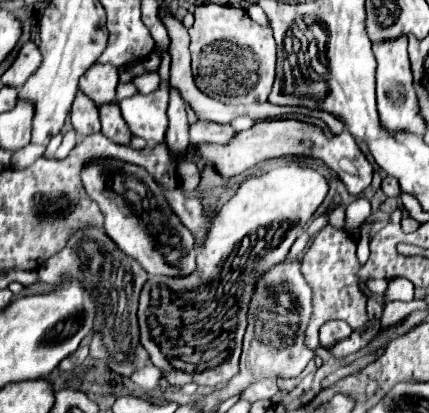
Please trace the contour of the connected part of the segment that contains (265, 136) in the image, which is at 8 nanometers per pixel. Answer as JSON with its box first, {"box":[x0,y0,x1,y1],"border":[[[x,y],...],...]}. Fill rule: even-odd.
{"box":[198,120,372,196],"border":[[[264,120],[264,122],[258,122],[250,130],[244,130],[240,134],[236,134],[228,146],[204,144],[204,146],[200,146],[198,154],[204,156],[206,160],[214,162],[214,166],[218,168],[218,172],[222,176],[228,176],[228,178],[238,176],[238,174],[246,172],[248,168],[252,168],[252,166],[268,160],[268,158],[280,158],[280,156],[312,156],[312,158],[324,160],[338,174],[338,178],[346,184],[346,188],[348,188],[348,192],[352,196],[358,196],[372,182],[372,164],[360,152],[358,144],[354,142],[354,138],[352,138],[352,134],[348,130],[344,130],[340,136],[328,136],[320,128],[316,128],[312,124],[298,122],[298,120]],[[342,158],[348,158],[354,164],[356,174],[340,172],[340,160]]]}

